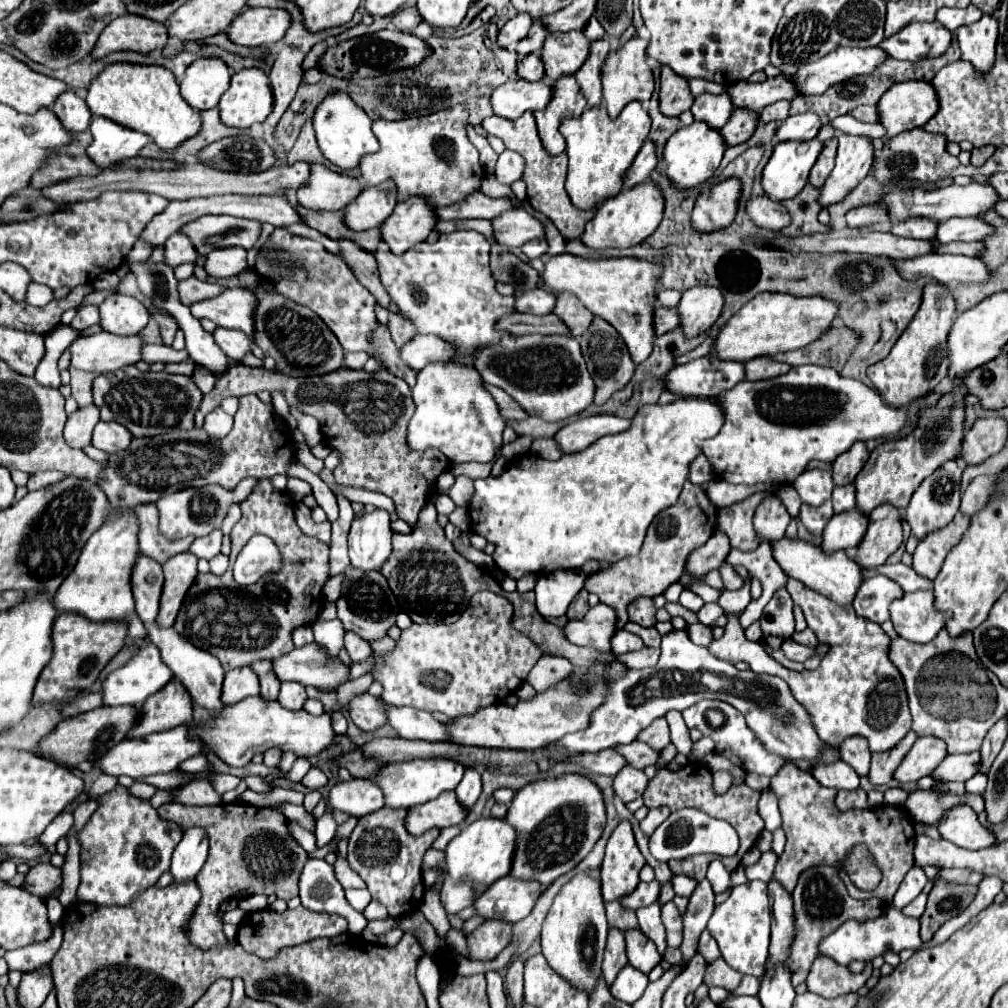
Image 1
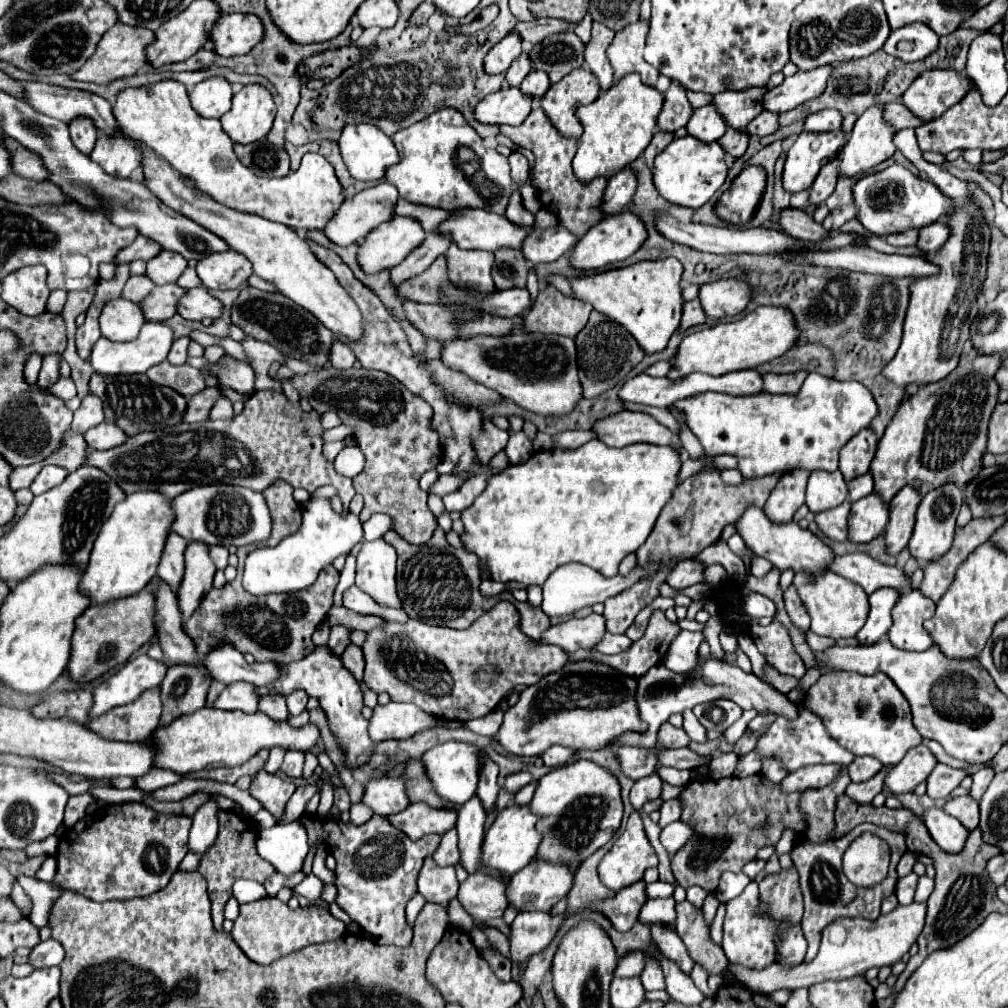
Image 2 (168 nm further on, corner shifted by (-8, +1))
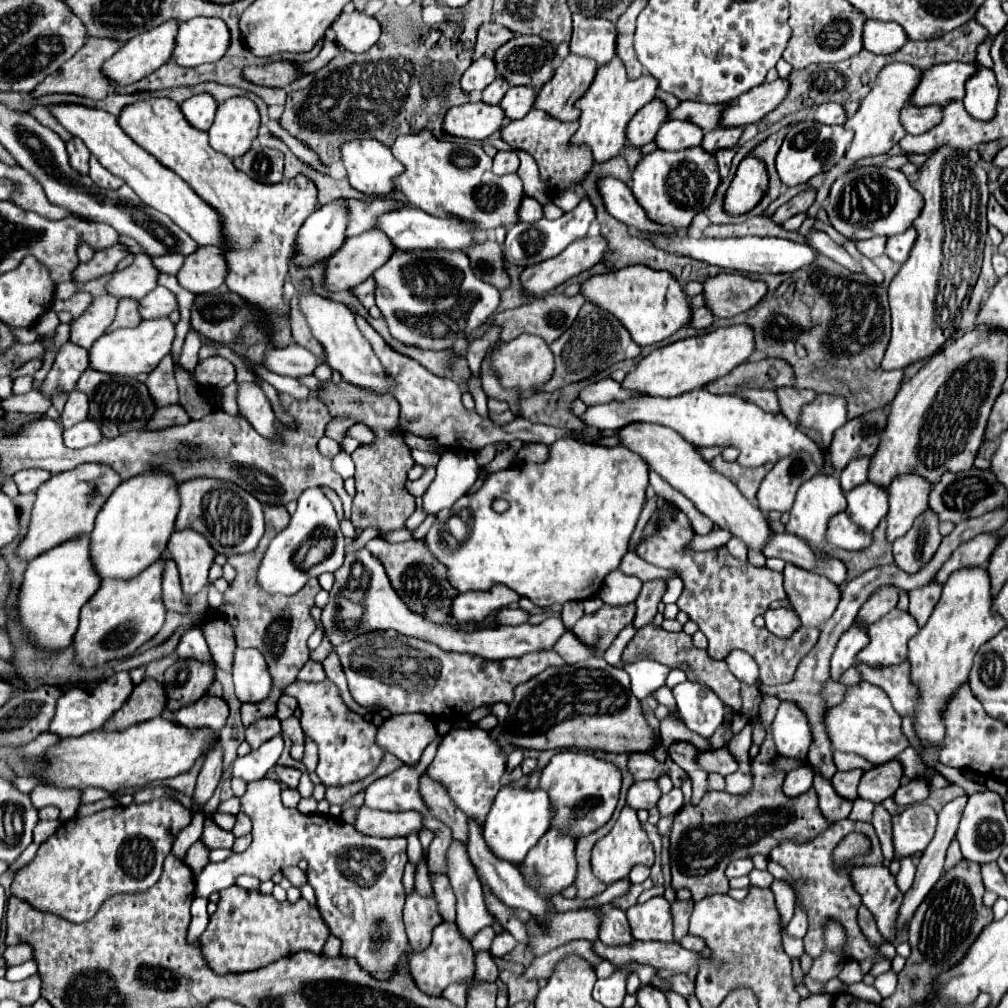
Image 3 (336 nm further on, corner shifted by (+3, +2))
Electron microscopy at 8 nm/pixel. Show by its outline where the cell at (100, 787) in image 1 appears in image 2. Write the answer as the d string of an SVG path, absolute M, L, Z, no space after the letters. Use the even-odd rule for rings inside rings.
M86 792L86 794L78 794L78 796L70 796L70 800L68 800L68 804L66 804L64 824L66 824L68 828L72 828L78 820L84 818L86 808L88 808L92 802L96 802L96 798L94 798L90 792Z

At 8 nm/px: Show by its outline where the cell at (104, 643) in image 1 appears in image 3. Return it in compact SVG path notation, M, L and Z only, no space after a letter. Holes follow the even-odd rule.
M167 553L151 567L141 571L137 579L103 579L99 591L81 609L81 621L73 639L75 659L85 669L103 665L111 659L131 657L135 649L155 637L165 621L165 605L161 599L161 575Z

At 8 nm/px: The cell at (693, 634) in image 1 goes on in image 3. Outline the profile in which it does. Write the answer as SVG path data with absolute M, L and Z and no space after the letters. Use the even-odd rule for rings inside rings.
M733 651L727 659L729 663L729 669L737 675L737 679L745 685L755 685L757 687L757 681L759 681L759 667L755 663L755 659L745 653L745 651Z

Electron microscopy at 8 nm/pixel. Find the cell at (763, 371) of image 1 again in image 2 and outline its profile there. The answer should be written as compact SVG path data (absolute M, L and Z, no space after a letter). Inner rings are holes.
M800 370L800 372L792 372L792 374L764 374L764 390L766 392L798 392L800 384L804 382L804 376L808 376L808 372Z

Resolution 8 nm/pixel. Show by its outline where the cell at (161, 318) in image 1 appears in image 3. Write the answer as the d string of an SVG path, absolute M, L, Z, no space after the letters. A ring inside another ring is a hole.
M167 355L145 381L157 409L179 403L179 389L173 375L173 357Z

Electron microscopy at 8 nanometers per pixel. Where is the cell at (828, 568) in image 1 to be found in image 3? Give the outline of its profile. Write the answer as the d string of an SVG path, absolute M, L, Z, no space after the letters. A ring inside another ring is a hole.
M633 425L633 427L623 427L619 433L621 445L629 447L631 451L639 453L669 485L673 485L677 491L681 491L687 499L695 503L695 507L707 515L717 527L729 527L729 531L743 539L749 549L761 551L765 541L769 539L769 525L765 515L759 511L755 503L745 499L741 491L737 489L735 483L729 483L729 479L715 469L709 467L709 463L701 457L701 453L687 443L679 433L673 429L661 427L661 425Z

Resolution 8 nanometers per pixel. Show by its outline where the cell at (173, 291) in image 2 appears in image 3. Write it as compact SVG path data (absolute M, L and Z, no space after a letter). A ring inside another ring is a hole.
M121 299L119 307L117 307L117 315L115 315L113 323L109 325L107 333L121 329L121 327L137 327L139 321L141 321L141 317L137 317L137 301L135 299Z

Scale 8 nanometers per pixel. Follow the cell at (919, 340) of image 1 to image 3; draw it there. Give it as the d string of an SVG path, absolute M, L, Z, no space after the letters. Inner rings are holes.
M941 145L919 167L919 177L913 187L921 193L925 205L913 223L917 241L911 255L889 283L893 333L881 363L885 371L903 369L909 363L933 357L955 335L965 303L969 303L971 289L981 271L989 227L985 219L991 195L987 173L977 165L969 165L967 151ZM943 325L953 329L945 329Z

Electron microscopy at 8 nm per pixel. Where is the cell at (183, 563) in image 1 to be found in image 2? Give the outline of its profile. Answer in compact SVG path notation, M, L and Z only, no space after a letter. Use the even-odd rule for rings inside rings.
M190 542L184 558L186 558L186 570L176 596L180 612L184 612L184 620L188 620L188 616L192 616L192 612L198 608L200 604L198 600L202 600L204 592L212 588L216 566L210 560L208 546L204 542Z

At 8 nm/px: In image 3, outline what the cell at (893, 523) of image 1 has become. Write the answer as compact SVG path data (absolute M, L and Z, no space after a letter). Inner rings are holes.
M907 473L893 479L889 485L889 513L887 513L887 541L903 537L913 521L927 511L931 483L921 475Z

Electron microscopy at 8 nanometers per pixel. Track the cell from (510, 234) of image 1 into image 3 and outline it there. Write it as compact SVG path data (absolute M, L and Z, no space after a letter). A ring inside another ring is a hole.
M403 207L397 211L389 211L377 219L375 229L383 231L395 249L409 251L409 249L465 249L469 247L473 227L469 223L461 223L459 219L441 219L433 217L425 211L419 211L415 207Z

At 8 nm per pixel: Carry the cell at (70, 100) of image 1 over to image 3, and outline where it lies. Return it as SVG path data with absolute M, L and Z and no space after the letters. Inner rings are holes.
M73 139L67 143L67 153L69 153L69 165L81 173L81 175L87 175L89 173L89 149L85 147L85 143L81 143L81 139Z

